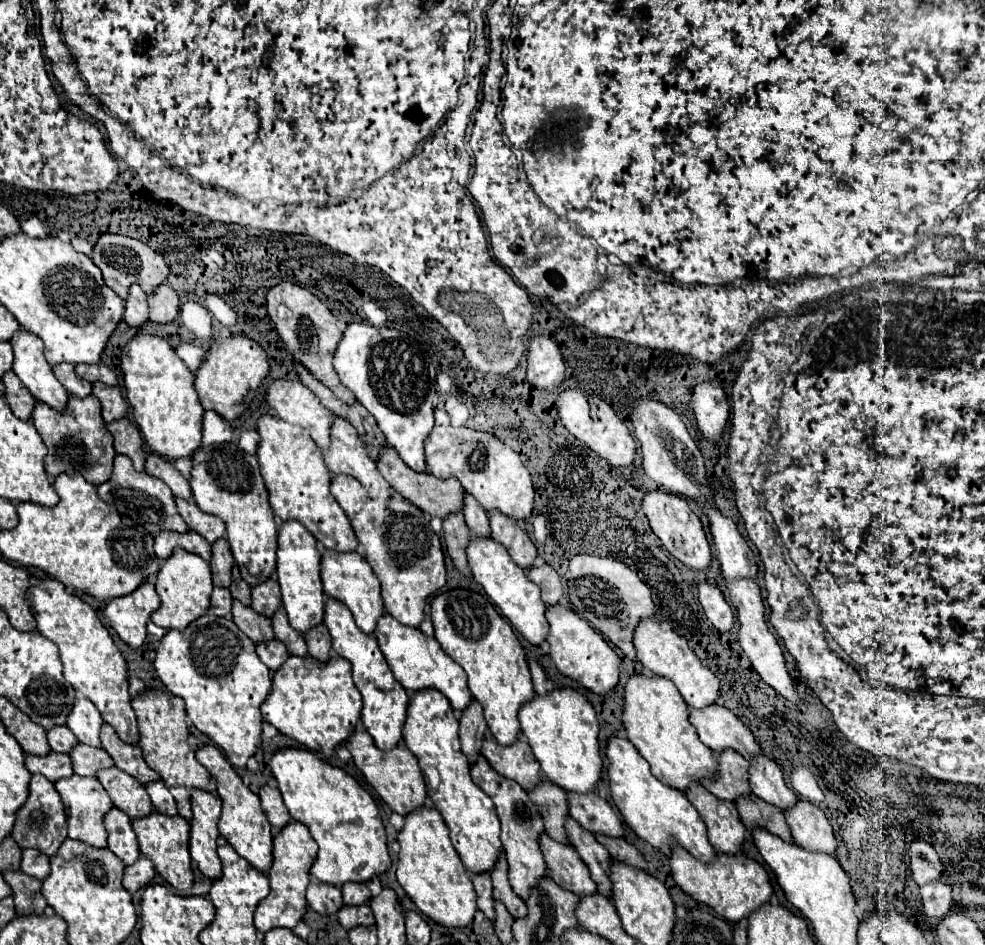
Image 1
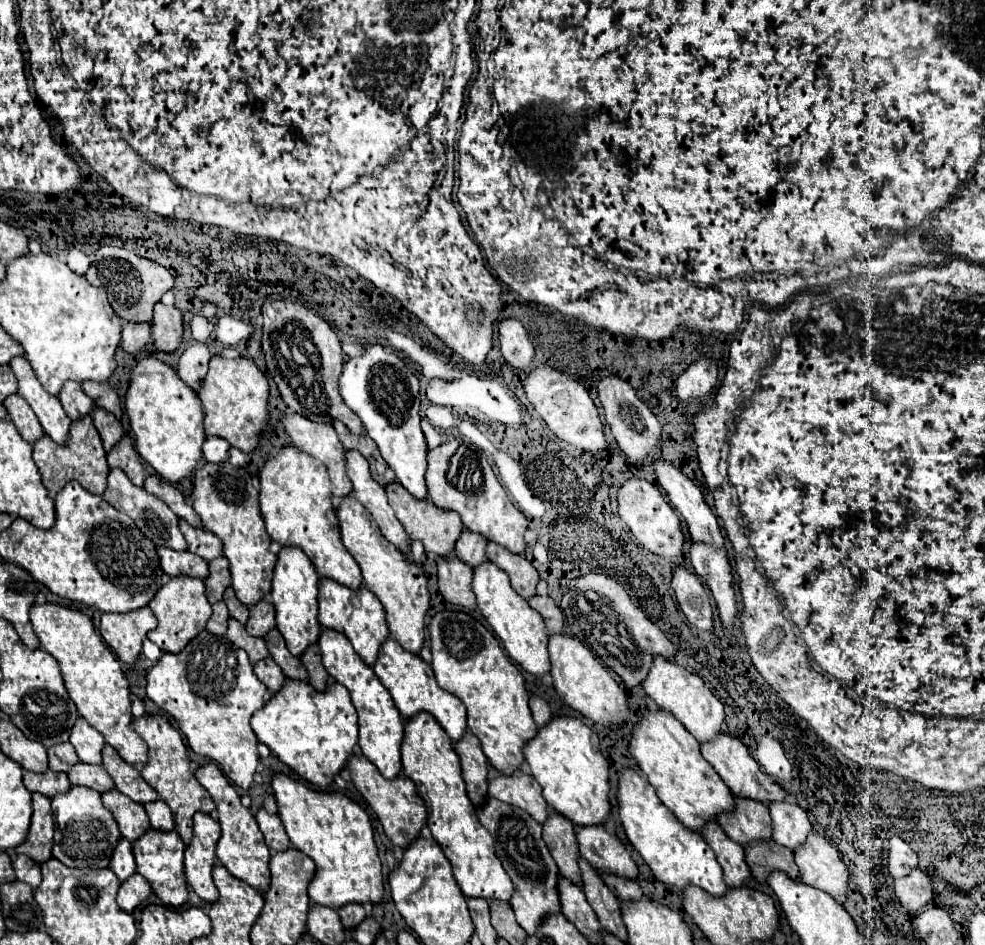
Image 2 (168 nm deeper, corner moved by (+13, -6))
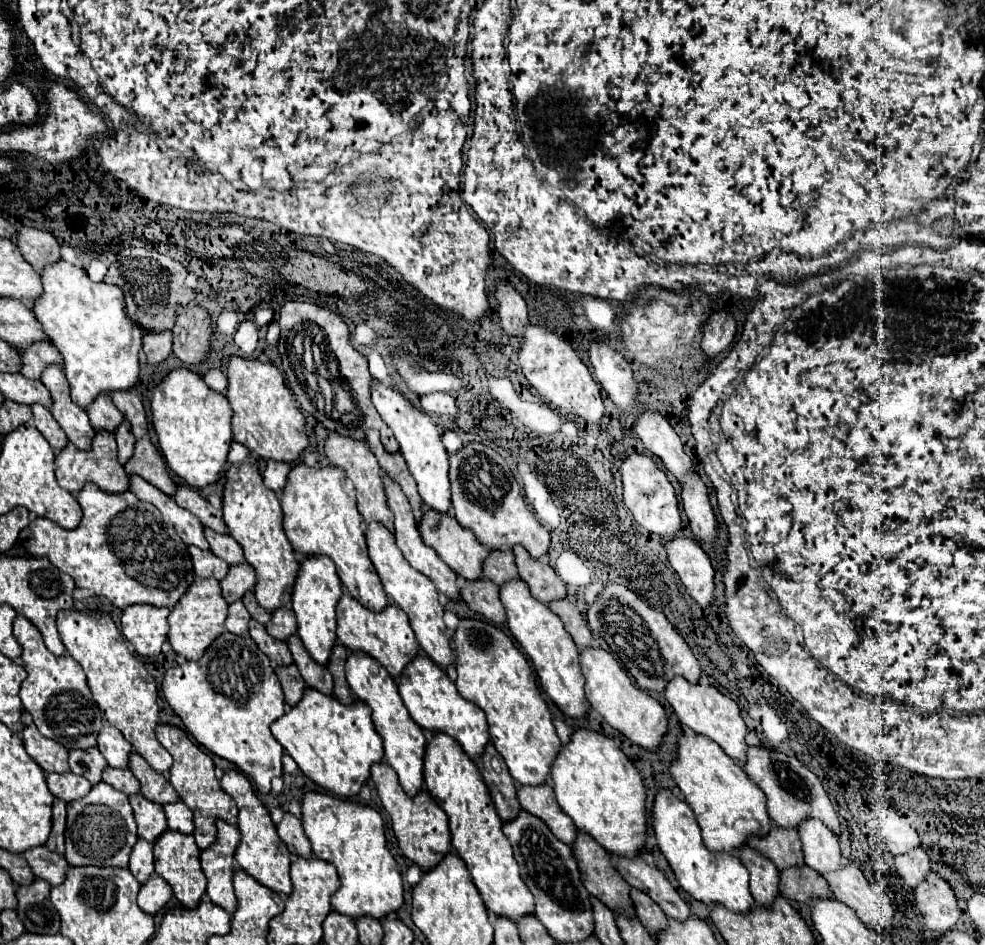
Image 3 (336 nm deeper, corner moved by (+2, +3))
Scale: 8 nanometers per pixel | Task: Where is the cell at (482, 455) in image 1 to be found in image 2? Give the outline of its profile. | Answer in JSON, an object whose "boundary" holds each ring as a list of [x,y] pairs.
{"boundary":[[[457,439],[445,441],[435,449],[427,451],[427,499],[431,499],[441,509],[457,511],[463,519],[463,525],[475,533],[485,535],[485,539],[495,541],[509,551],[525,551],[525,529],[527,519],[515,507],[505,487],[499,483],[487,455],[483,449],[461,443]]]}

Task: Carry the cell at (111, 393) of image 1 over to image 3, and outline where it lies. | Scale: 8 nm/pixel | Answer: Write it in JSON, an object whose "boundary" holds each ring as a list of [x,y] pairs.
{"boundary":[[[122,422],[122,426],[116,430],[116,442],[118,442],[118,460],[124,466],[132,458],[136,444],[136,438],[130,432],[130,424]]]}

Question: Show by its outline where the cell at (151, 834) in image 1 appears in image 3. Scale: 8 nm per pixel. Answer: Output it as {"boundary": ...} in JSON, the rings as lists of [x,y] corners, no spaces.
{"boundary":[[[166,830],[156,842],[154,842],[154,862],[156,862],[156,874],[160,874],[174,890],[174,896],[180,900],[186,908],[196,908],[200,904],[202,894],[206,892],[206,876],[200,870],[200,850],[194,842],[192,834],[174,834],[172,830]]]}

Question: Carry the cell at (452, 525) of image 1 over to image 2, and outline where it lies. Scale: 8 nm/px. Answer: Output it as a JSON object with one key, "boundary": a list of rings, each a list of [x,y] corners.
{"boundary":[[[455,553],[439,555],[437,559],[439,569],[439,591],[441,595],[455,605],[475,609],[475,595],[471,591],[471,565],[463,563]]]}

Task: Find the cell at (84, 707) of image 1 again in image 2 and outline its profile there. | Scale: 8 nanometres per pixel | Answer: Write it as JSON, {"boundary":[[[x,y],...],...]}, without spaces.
{"boundary":[[[79,717],[75,721],[75,725],[71,727],[69,733],[69,741],[75,747],[79,759],[83,763],[93,763],[93,765],[101,765],[101,749],[105,745],[103,735],[93,729],[83,717]]]}

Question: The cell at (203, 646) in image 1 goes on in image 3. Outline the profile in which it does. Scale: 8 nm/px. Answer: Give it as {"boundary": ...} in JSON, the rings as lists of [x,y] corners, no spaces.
{"boundary":[[[224,632],[212,642],[202,660],[170,668],[164,676],[162,692],[198,744],[236,764],[256,784],[260,794],[270,792],[272,778],[282,776],[284,752],[272,736],[270,724],[286,708],[272,662],[258,650],[252,638]]]}

